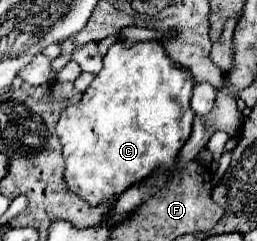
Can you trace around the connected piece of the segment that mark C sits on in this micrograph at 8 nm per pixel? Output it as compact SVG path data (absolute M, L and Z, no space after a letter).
M115 42L107 56L103 58L103 68L101 72L95 76L95 80L91 82L91 86L87 88L87 92L83 94L81 102L79 104L73 104L69 108L63 110L55 130L57 130L57 136L59 136L59 142L61 142L61 148L63 148L63 160L65 160L65 184L67 184L67 190L71 194L77 194L81 200L85 200L89 206L101 206L103 202L111 202L111 206L115 206L115 200L131 186L135 184L141 184L145 178L149 178L155 170L159 168L165 168L165 170L175 170L175 164L177 164L177 154L179 150L183 148L183 144L189 140L191 136L191 122L193 122L193 110L189 106L189 100L191 100L191 94L193 94L193 86L195 86L195 80L191 78L191 74L187 70L181 70L173 60L167 58L161 42L139 42L139 44L133 44L129 48L125 48L123 44Z

